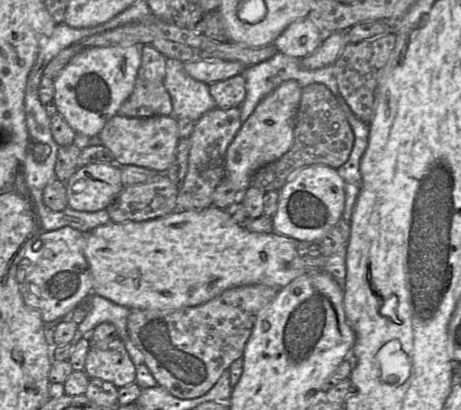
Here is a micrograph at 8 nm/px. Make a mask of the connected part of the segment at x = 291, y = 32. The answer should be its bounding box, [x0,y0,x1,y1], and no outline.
[273,17,322,59]

